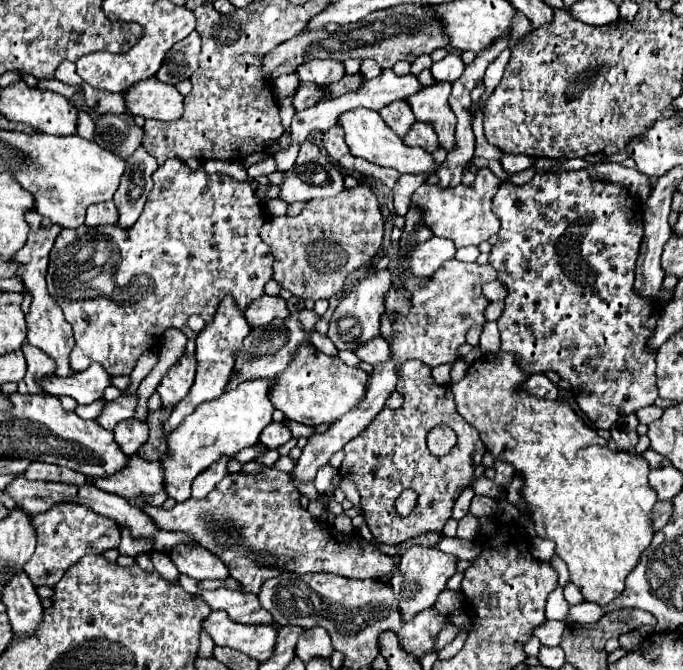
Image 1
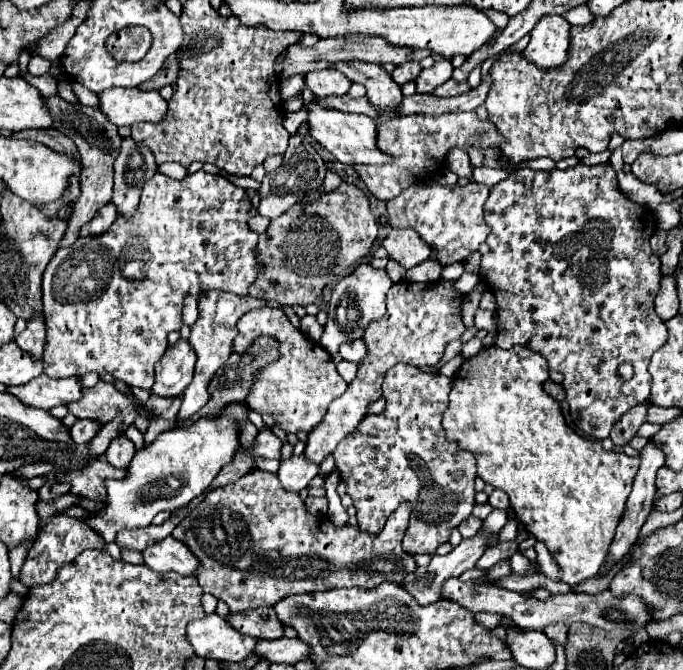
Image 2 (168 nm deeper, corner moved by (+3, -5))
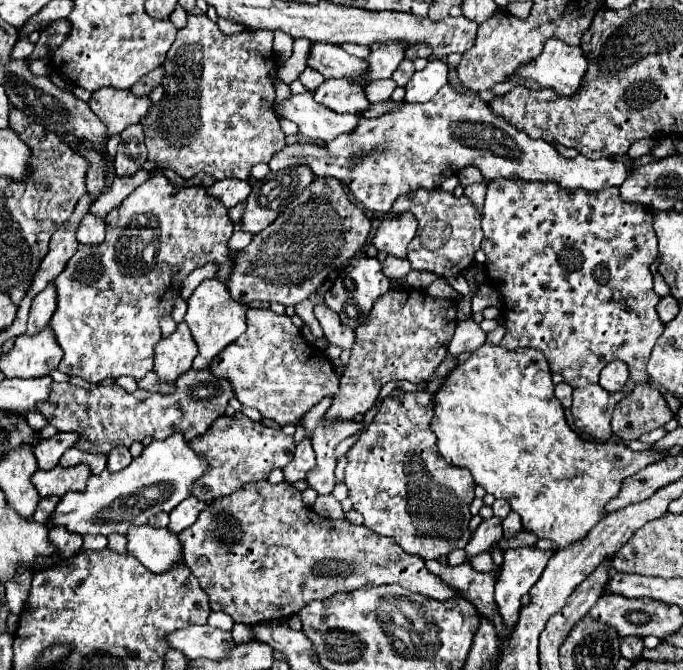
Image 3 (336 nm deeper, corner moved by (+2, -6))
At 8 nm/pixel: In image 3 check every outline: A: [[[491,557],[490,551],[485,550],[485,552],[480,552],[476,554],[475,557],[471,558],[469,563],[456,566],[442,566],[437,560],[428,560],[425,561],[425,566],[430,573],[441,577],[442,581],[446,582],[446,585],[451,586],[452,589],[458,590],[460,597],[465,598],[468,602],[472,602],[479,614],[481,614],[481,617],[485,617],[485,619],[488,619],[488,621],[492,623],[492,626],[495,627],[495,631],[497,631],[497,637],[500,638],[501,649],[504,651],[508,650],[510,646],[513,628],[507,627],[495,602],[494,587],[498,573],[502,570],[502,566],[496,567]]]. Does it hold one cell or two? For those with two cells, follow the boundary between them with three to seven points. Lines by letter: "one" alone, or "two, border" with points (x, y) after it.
A: two, border (469, 563), (477, 571), (488, 572), (494, 570), (497, 573)

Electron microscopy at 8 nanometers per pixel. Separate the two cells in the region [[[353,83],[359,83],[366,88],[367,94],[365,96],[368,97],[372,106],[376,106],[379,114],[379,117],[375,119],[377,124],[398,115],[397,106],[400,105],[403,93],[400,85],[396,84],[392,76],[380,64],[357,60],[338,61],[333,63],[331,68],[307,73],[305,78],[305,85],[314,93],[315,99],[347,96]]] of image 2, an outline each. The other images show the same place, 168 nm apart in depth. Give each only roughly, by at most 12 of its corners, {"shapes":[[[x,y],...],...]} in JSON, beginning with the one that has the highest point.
{"shapes":[[[338,61],[331,68],[364,85],[377,124],[398,115],[403,93],[380,64]],[[328,68],[307,73],[315,99],[347,96],[353,84]]]}

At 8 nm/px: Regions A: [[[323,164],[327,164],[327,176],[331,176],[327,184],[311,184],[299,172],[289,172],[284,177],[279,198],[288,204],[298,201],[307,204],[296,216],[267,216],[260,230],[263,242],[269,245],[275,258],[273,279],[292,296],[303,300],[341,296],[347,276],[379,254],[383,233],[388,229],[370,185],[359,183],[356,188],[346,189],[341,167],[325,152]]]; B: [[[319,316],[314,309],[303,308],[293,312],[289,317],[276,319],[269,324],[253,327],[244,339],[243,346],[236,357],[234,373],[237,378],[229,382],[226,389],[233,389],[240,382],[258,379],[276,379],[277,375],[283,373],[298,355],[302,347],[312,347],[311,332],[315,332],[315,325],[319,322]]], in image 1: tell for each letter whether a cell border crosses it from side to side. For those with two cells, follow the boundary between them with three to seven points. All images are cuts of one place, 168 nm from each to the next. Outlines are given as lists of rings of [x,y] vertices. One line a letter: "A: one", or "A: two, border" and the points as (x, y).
A: two, border (346, 189), (343, 189), (333, 197), (313, 198), (307, 202)
B: one

